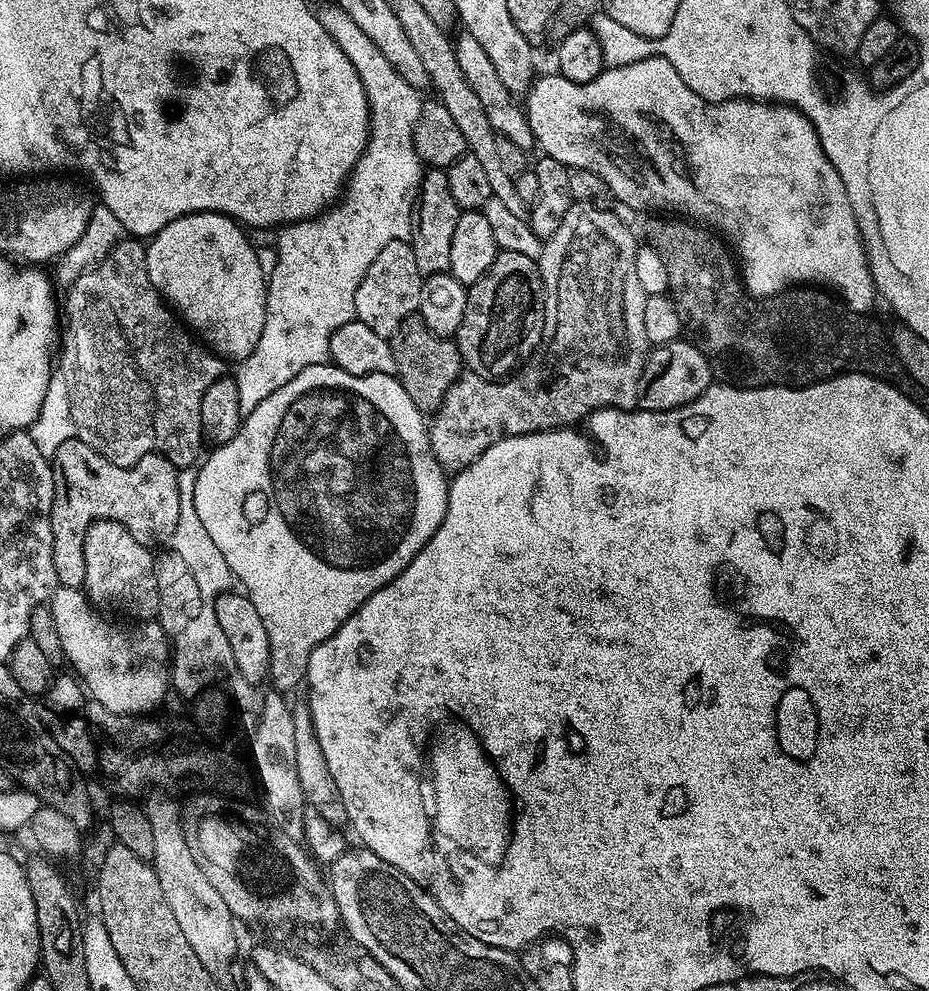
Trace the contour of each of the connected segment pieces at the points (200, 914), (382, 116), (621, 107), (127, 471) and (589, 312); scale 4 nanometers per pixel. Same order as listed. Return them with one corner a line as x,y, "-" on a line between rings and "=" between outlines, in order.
152,796
143,801
142,807
150,822
152,835
152,869
158,874
158,883
162,886
162,894
166,902
170,902
170,910
174,910
174,919
182,926
182,934
186,934
186,942
198,954
198,962
206,966
213,974
219,973
220,964
228,964
236,956
240,944
236,941
238,921
232,915
230,906
222,902
222,894
210,886
210,878
198,870
198,862
194,862
194,854
190,854
190,846
184,833
184,817
179,803
175,804
168,796
=
329,6
319,9
318,12
322,26
326,26
326,34
334,38
334,42
342,48
342,54
350,58
350,66
358,70
358,78
362,80
362,90
366,90
368,99
368,145
360,161
352,167
352,175
346,181
342,199
331,205
319,216
283,225
279,229
280,237
276,240
276,265
270,268
266,279
268,293
266,294
266,322
262,330
262,338
258,338
258,346
245,360
239,361
234,379
238,386
238,406
241,417
249,416
258,406
258,402
266,402
274,390
282,390
290,378
302,374
315,364
323,364
328,360
328,347
330,334
338,330
338,326
346,326
356,315
354,294
366,278
366,270
386,250
386,246
407,241
412,234
412,208
416,204
416,195
422,175
422,165
418,154
414,150
414,126
418,122
418,90
402,78
386,62
386,54
358,30
358,22
350,18
340,8
=
664,56
642,58
630,66
605,67
599,76
585,84
570,82
559,74
542,76
533,79
532,86
526,93
526,101
528,100
526,111
533,141
538,148
540,144
539,151
543,155
562,162
569,170
574,168
590,170
594,174
598,174
598,178
602,178
602,182
610,182
610,186
614,186
614,189
618,188
618,178
622,178
622,180
628,178
628,184
636,184
636,182
640,184
640,180
634,176
640,176
642,160
650,160
650,164
644,164
644,172
650,172
650,168
652,168
650,176
670,176
670,180
666,178
664,182
670,182
674,196
680,196
678,202
682,202
684,208
686,208
686,202
690,202
690,210
708,210
708,212
714,210
720,214
718,222
721,227
733,235
733,239
737,241
738,247
744,253
747,261
745,272
748,277
748,285
753,292
776,292
778,288
791,289
793,286
823,286
835,293
854,312
868,314
871,313
871,308
878,304
878,293
872,276
864,276
864,272
860,272
860,276
848,276
848,272
846,272
846,264
860,262
861,254
862,260
868,260
868,254
864,251
864,237
860,235
860,227
854,218
854,210
850,206
846,186
842,186
842,178
838,178
838,170
834,170
830,158
826,158
826,154
818,142
818,134
814,130
814,126
802,113
797,112
794,108
789,108
787,104
761,102
747,98
723,100
721,104
711,104
709,100
698,98
698,94
694,94
694,90
690,90
690,86
686,86
686,82
682,82
682,74
678,74
678,70
674,70
674,66
670,66
670,62
666,62
=
73,438
70,442
65,442
61,446
56,455
51,457
52,473
54,474
54,502
52,503
52,533
54,534
54,574
56,582
62,588
79,588
84,587
84,575
86,574
86,558
84,557
84,539
86,538
86,530
96,520
117,520
122,526
126,526
126,530
130,530
130,534
134,534
134,538
138,538
138,542
149,546
157,546
156,544
167,545
174,534
174,526
178,526
178,510
180,503
178,502
178,470
168,461
165,456
153,454
151,456
142,457
137,464
131,468
123,468
114,462
110,462
106,458
102,458
102,454
98,454
94,450
90,450
90,446
86,446
86,442
=
574,202
570,206
570,210
566,210
566,218
562,218
562,226
558,226
557,232
550,239
543,241
541,248
544,249
541,250
540,256
538,255
540,277
544,283
544,325
540,335
540,345
534,349
531,356
523,364
519,365
518,370
513,371
511,375
499,382
492,378
482,378
478,374
465,371
454,382
454,386
450,386
442,406
436,409
428,424
430,446
445,473
455,474
462,471
466,466
473,464
482,454
486,454
486,450
490,450
490,446
494,446
508,436
525,436
535,432
552,432
555,428
571,428
579,425
579,420
580,423
587,421
588,417
599,408
627,408
629,410
636,408
638,378
642,374
644,363
650,351
643,320
648,296
638,282
638,274
634,267
634,258
638,247
636,236
614,213
615,211
612,210
598,210
594,206

